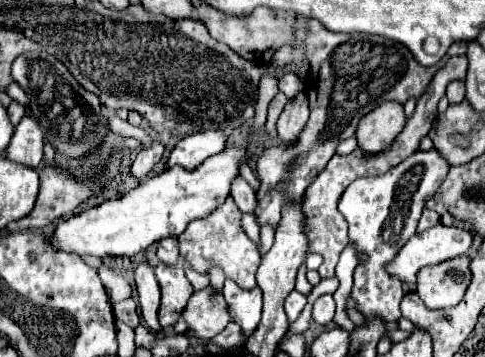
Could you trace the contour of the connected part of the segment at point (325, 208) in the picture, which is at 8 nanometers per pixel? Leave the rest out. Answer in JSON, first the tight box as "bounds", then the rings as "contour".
{"bounds":[303,55,467,279],"contour":[[[459,55],[459,57],[449,57],[449,61],[445,63],[445,67],[441,67],[437,71],[437,75],[431,79],[429,87],[425,89],[425,95],[421,95],[421,99],[417,99],[417,109],[415,113],[407,119],[407,127],[395,137],[395,141],[391,143],[391,147],[387,147],[385,151],[379,153],[363,153],[359,147],[355,151],[351,151],[349,155],[333,155],[331,161],[327,163],[327,167],[317,175],[317,179],[307,187],[305,195],[303,195],[303,211],[305,211],[305,235],[309,239],[309,253],[319,253],[323,257],[323,265],[319,267],[319,275],[321,279],[325,277],[333,277],[335,275],[335,265],[339,261],[339,253],[343,251],[343,247],[349,243],[347,237],[347,223],[345,219],[339,215],[337,211],[337,201],[341,197],[341,193],[349,187],[349,183],[353,183],[359,177],[377,177],[377,175],[385,175],[389,169],[397,167],[401,161],[405,161],[409,155],[413,155],[419,149],[419,141],[431,131],[433,121],[437,119],[437,103],[439,99],[445,95],[445,87],[447,83],[451,83],[453,79],[465,79],[467,73],[467,57]]]}

